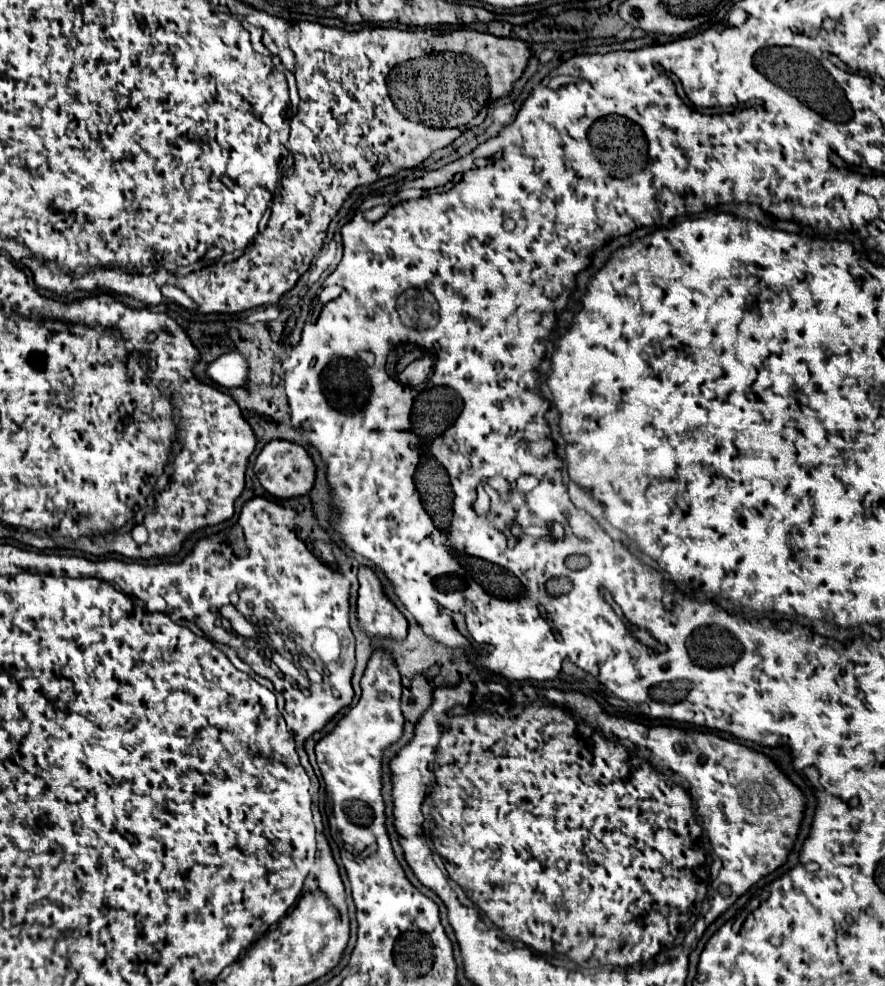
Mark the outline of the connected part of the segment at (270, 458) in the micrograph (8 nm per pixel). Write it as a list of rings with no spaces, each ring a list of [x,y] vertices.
[[[272,440],[264,446],[264,450],[258,454],[256,464],[254,464],[254,472],[260,480],[260,484],[278,498],[292,498],[292,496],[302,496],[308,494],[314,486],[316,480],[316,464],[310,458],[310,454],[288,440]]]

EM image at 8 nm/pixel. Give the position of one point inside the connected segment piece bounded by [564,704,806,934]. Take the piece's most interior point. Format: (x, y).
(753, 812)

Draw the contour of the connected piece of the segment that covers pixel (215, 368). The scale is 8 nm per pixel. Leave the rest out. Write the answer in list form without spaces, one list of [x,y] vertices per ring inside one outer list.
[[[228,352],[208,366],[208,374],[216,384],[224,388],[236,388],[246,384],[248,366],[238,352]]]

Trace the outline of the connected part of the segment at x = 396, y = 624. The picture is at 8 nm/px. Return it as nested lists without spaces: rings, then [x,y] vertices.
[[[358,568],[358,620],[368,636],[390,636],[396,640],[406,638],[408,622],[404,614],[384,594],[382,584],[372,568]]]

